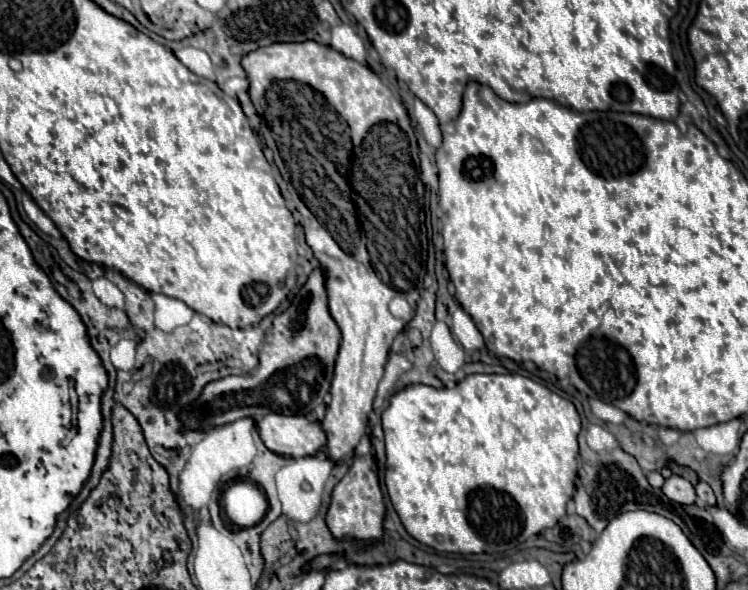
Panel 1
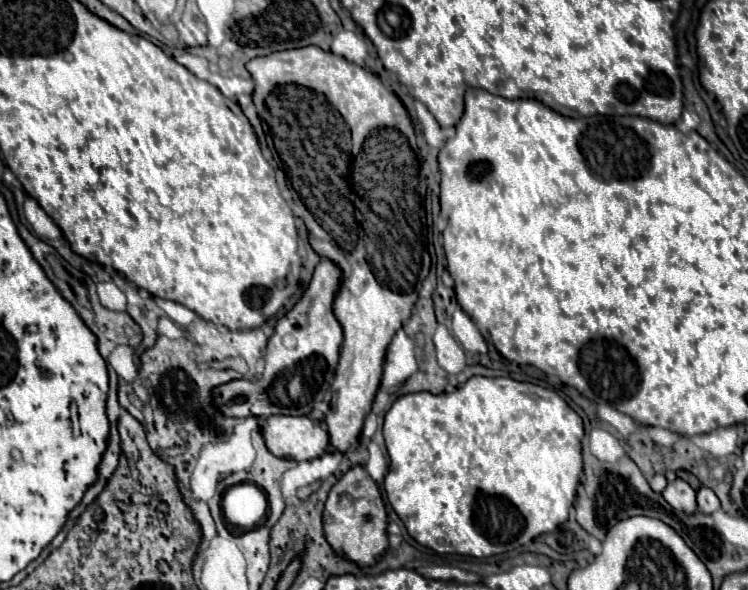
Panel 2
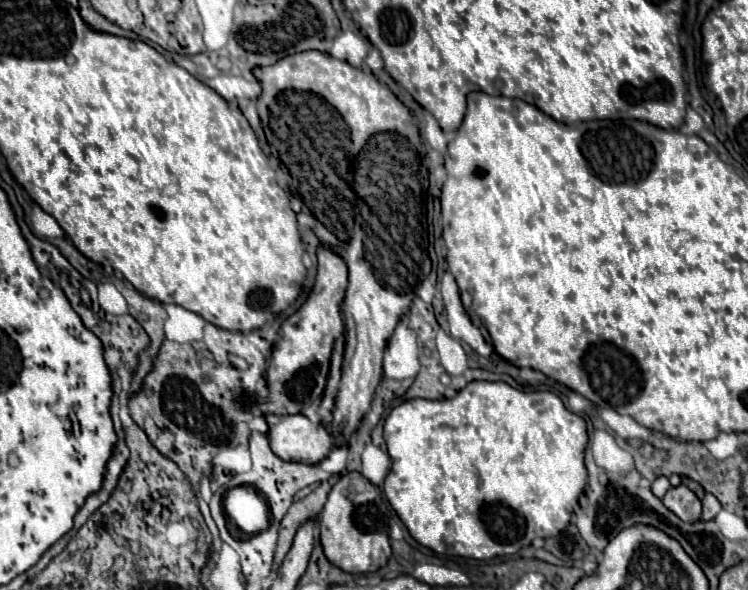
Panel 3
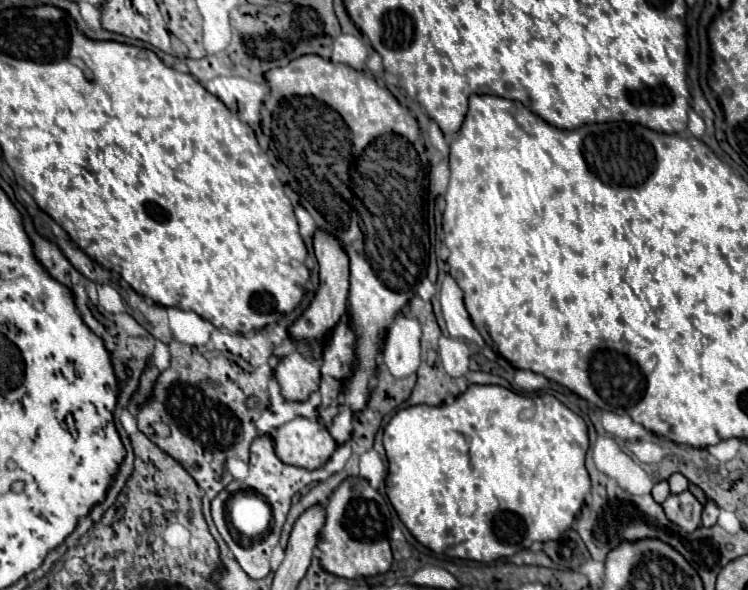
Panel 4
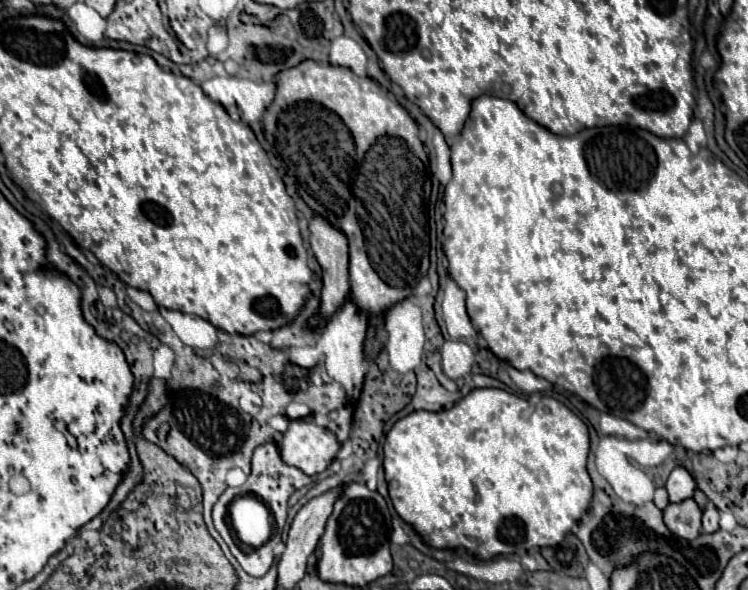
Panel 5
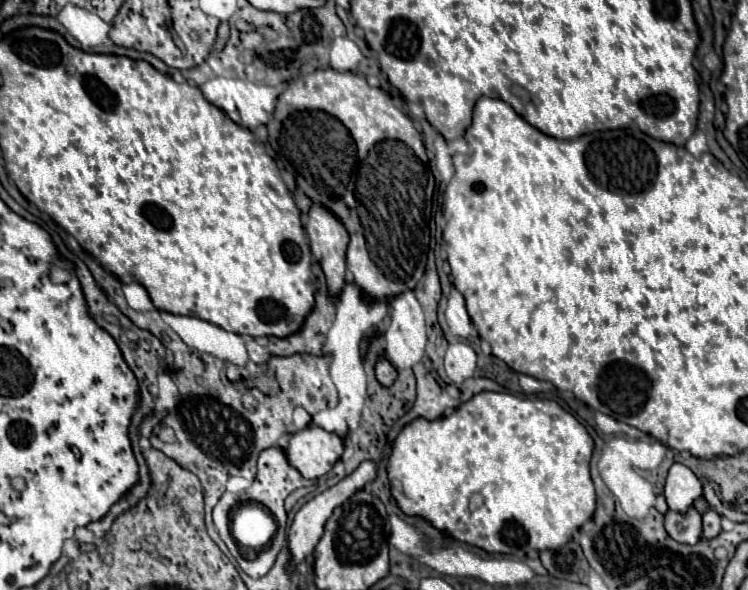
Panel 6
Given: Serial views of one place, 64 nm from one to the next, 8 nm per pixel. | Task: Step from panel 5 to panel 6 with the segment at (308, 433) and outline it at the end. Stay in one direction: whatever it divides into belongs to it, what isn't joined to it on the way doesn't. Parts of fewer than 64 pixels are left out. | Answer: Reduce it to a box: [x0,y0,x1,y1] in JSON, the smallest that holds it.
[286,426,344,480]

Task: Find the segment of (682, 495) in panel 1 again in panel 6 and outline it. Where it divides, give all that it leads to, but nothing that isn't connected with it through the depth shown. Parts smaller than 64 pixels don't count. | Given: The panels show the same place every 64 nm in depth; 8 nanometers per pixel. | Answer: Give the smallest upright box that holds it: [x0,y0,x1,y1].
[664,508,702,546]

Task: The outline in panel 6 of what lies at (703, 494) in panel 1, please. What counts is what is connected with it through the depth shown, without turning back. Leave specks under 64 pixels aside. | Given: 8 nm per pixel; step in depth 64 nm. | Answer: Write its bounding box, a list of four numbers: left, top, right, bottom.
[702,510,722,540]

